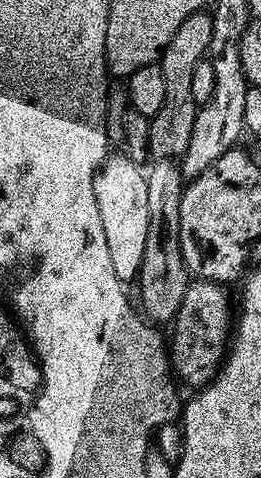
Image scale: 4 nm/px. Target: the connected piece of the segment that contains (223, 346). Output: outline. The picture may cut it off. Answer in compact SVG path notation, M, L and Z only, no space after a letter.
M207 279L188 282L185 301L181 301L181 309L175 314L170 328L171 339L169 335L169 367L178 382L188 383L191 389L202 389L214 380L229 350L229 336L233 331L233 299L231 303L227 291L224 284L210 283Z

